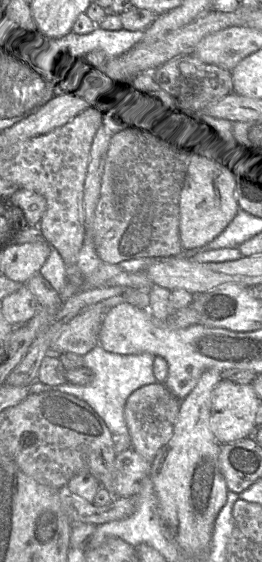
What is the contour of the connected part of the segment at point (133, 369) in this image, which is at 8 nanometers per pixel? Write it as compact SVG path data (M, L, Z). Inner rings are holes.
M97 345L84 355L85 366L94 374L92 381L86 385L78 385L69 381L53 386L52 390L74 395L87 402L102 417L113 434L129 434L125 420L125 404L128 397L138 388L157 382L153 373L155 356L150 353L117 354Z

